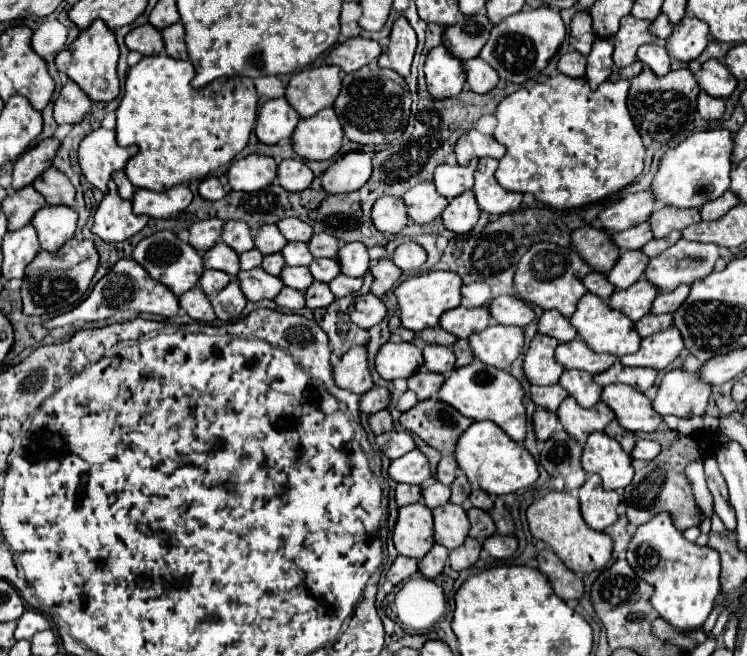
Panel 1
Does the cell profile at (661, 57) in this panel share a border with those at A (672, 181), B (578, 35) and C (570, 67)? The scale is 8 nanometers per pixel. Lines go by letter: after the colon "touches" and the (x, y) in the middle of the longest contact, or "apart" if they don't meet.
A: apart
B: apart
C: apart

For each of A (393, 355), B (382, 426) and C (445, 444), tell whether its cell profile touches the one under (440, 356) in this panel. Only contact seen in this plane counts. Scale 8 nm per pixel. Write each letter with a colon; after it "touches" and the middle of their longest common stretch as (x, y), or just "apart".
A: touches (423, 356)
B: apart
C: apart

